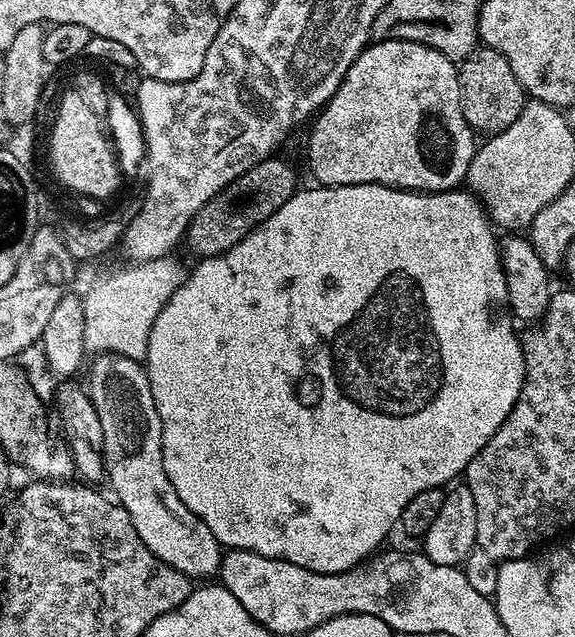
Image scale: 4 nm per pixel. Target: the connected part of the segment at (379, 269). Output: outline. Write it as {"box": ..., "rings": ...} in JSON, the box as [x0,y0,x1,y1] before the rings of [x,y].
{"box":[143,183,525,575],"rings":[[[364,183],[364,184],[363,184],[363,185],[347,185],[347,186],[346,186],[346,187],[322,187],[322,186],[320,186],[320,185],[313,185],[313,188],[311,188],[311,189],[310,189],[310,191],[304,191],[304,189],[301,189],[301,190],[298,190],[298,191],[297,191],[297,192],[296,192],[296,195],[295,195],[295,197],[294,197],[294,198],[292,198],[292,199],[289,199],[289,200],[288,200],[288,201],[287,201],[287,202],[285,202],[285,203],[284,203],[284,204],[283,204],[283,206],[282,206],[282,207],[280,207],[280,208],[279,208],[279,209],[275,209],[275,213],[274,213],[274,214],[273,214],[273,215],[272,215],[272,216],[271,216],[271,217],[267,217],[267,221],[263,221],[263,222],[262,222],[262,223],[261,223],[261,224],[260,224],[260,225],[258,225],[258,226],[257,226],[257,228],[255,228],[255,230],[253,230],[253,231],[252,231],[252,232],[251,232],[251,233],[247,233],[247,237],[243,237],[243,241],[239,241],[239,245],[235,245],[235,246],[234,246],[234,247],[232,247],[232,249],[231,249],[231,250],[230,250],[230,251],[225,251],[225,252],[224,252],[224,253],[222,253],[222,254],[221,254],[221,255],[212,255],[212,256],[211,256],[211,257],[210,257],[210,259],[202,259],[202,260],[200,260],[200,262],[198,262],[198,263],[197,263],[197,264],[196,264],[196,265],[197,265],[197,266],[198,266],[198,267],[197,267],[197,268],[195,268],[195,269],[194,269],[194,271],[193,271],[193,268],[192,268],[192,270],[190,270],[190,271],[189,271],[189,272],[188,272],[188,274],[186,274],[186,277],[185,277],[185,286],[183,286],[183,287],[180,287],[180,288],[179,288],[179,289],[175,289],[175,293],[171,293],[171,297],[170,297],[170,298],[169,298],[169,301],[168,301],[168,302],[167,302],[167,303],[165,303],[165,304],[164,304],[164,305],[163,305],[163,309],[159,309],[159,317],[155,317],[155,325],[154,325],[154,326],[153,326],[153,328],[152,328],[152,329],[151,329],[151,337],[150,337],[150,338],[149,338],[149,348],[148,348],[148,349],[147,349],[147,353],[146,353],[146,354],[145,354],[145,357],[144,357],[144,360],[143,360],[143,366],[144,366],[144,368],[145,368],[145,370],[146,370],[146,371],[148,371],[148,373],[149,373],[149,384],[150,384],[150,385],[151,385],[151,389],[152,389],[152,390],[153,390],[153,396],[154,396],[154,397],[155,397],[155,409],[156,409],[156,410],[157,410],[157,412],[158,412],[158,413],[159,413],[159,421],[160,421],[160,422],[161,422],[161,432],[162,432],[162,433],[163,433],[163,469],[167,469],[167,481],[171,481],[171,485],[175,485],[175,493],[179,493],[179,501],[183,501],[183,505],[187,505],[187,509],[191,509],[191,513],[195,513],[195,517],[199,517],[199,518],[200,518],[200,519],[201,519],[201,520],[202,520],[202,521],[203,521],[203,525],[207,525],[207,529],[211,529],[211,533],[215,533],[215,537],[216,537],[216,538],[217,538],[217,541],[218,541],[218,543],[220,543],[220,544],[221,544],[221,546],[222,546],[222,548],[225,548],[225,549],[236,549],[236,550],[238,550],[238,551],[254,551],[254,552],[255,552],[255,553],[259,553],[259,554],[260,554],[260,555],[262,555],[262,556],[263,556],[263,557],[271,557],[271,558],[272,558],[272,559],[282,559],[282,560],[283,560],[283,561],[287,561],[287,562],[288,562],[288,563],[290,563],[290,564],[291,564],[291,565],[299,565],[299,566],[300,566],[300,567],[302,567],[302,568],[303,568],[303,569],[311,569],[311,570],[312,570],[312,571],[314,571],[314,572],[315,572],[315,573],[319,573],[319,574],[320,574],[320,575],[340,575],[340,574],[341,574],[341,572],[343,572],[343,571],[350,571],[350,570],[352,570],[352,569],[353,569],[353,568],[354,568],[354,567],[356,567],[356,566],[358,566],[358,565],[361,565],[361,564],[364,564],[364,563],[365,563],[365,562],[366,562],[366,560],[368,560],[368,559],[369,559],[369,558],[370,558],[370,555],[371,555],[371,554],[372,554],[372,553],[373,553],[373,552],[376,552],[376,551],[377,551],[377,550],[378,550],[378,547],[377,547],[377,543],[381,543],[381,542],[383,542],[383,541],[384,541],[384,539],[385,539],[385,538],[387,538],[387,537],[388,537],[388,535],[389,535],[389,534],[391,534],[391,533],[392,533],[392,531],[393,531],[393,527],[394,527],[394,531],[395,531],[395,528],[396,528],[396,527],[397,527],[397,526],[398,526],[398,524],[400,524],[400,522],[401,522],[401,514],[402,514],[402,513],[403,513],[403,509],[407,509],[407,501],[411,501],[411,497],[415,497],[415,493],[423,493],[423,489],[431,489],[431,488],[432,488],[432,487],[440,487],[440,488],[444,488],[444,487],[445,487],[445,486],[446,486],[446,485],[449,485],[449,484],[452,484],[452,483],[453,483],[453,482],[454,482],[454,480],[456,480],[456,479],[453,479],[453,478],[455,478],[455,477],[456,477],[456,475],[457,475],[457,478],[458,478],[458,476],[460,476],[460,475],[461,475],[461,474],[462,474],[462,472],[464,472],[464,470],[465,470],[465,466],[466,466],[466,465],[468,465],[468,464],[469,464],[469,462],[470,462],[470,461],[471,461],[471,457],[475,457],[475,453],[479,453],[479,449],[483,449],[483,445],[487,445],[487,441],[491,441],[491,437],[495,437],[495,433],[496,433],[496,432],[497,432],[497,430],[498,430],[498,429],[499,429],[499,425],[503,425],[503,421],[507,421],[507,417],[508,417],[508,416],[509,416],[509,414],[510,414],[510,413],[511,413],[511,409],[512,409],[512,408],[513,408],[513,406],[514,406],[514,405],[515,405],[515,401],[516,401],[516,400],[517,400],[517,398],[518,398],[518,397],[519,397],[519,393],[520,393],[520,392],[521,392],[521,390],[522,390],[522,389],[523,389],[523,381],[524,381],[524,380],[525,380],[525,354],[524,354],[524,353],[523,353],[523,349],[522,349],[522,348],[521,348],[521,339],[520,339],[520,338],[519,338],[519,331],[518,331],[518,335],[517,335],[517,331],[516,331],[516,329],[515,329],[515,328],[513,328],[513,326],[515,326],[515,320],[514,320],[514,318],[513,318],[513,316],[512,316],[512,314],[511,314],[511,312],[510,312],[510,309],[509,309],[509,298],[508,298],[508,297],[507,297],[507,281],[506,281],[506,280],[505,280],[505,274],[504,274],[504,273],[503,273],[503,265],[502,265],[502,264],[501,264],[501,248],[500,248],[500,246],[499,246],[499,239],[496,239],[496,237],[495,237],[495,236],[493,236],[493,231],[494,231],[494,232],[495,232],[495,227],[494,227],[494,224],[493,224],[493,223],[492,223],[492,222],[491,222],[491,220],[490,220],[490,218],[489,218],[489,216],[488,216],[488,214],[487,214],[487,212],[486,212],[486,210],[485,210],[485,208],[484,208],[484,206],[482,206],[482,204],[481,204],[481,203],[480,203],[480,202],[479,202],[479,200],[478,200],[478,198],[477,198],[477,196],[476,196],[476,195],[474,195],[474,194],[472,194],[472,193],[470,193],[470,192],[469,192],[469,191],[468,191],[468,190],[465,190],[465,189],[454,189],[454,190],[451,190],[451,191],[399,191],[399,190],[397,190],[397,188],[395,188],[395,187],[384,187],[384,186],[383,186],[383,185],[379,185],[379,184],[378,184],[378,183]]]}

